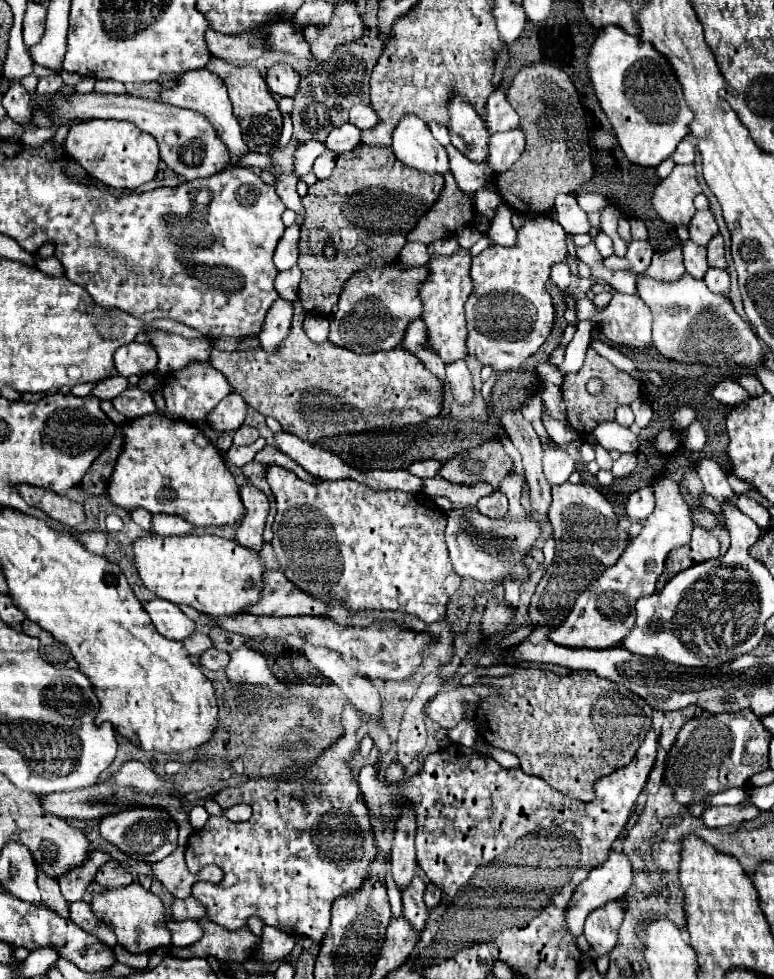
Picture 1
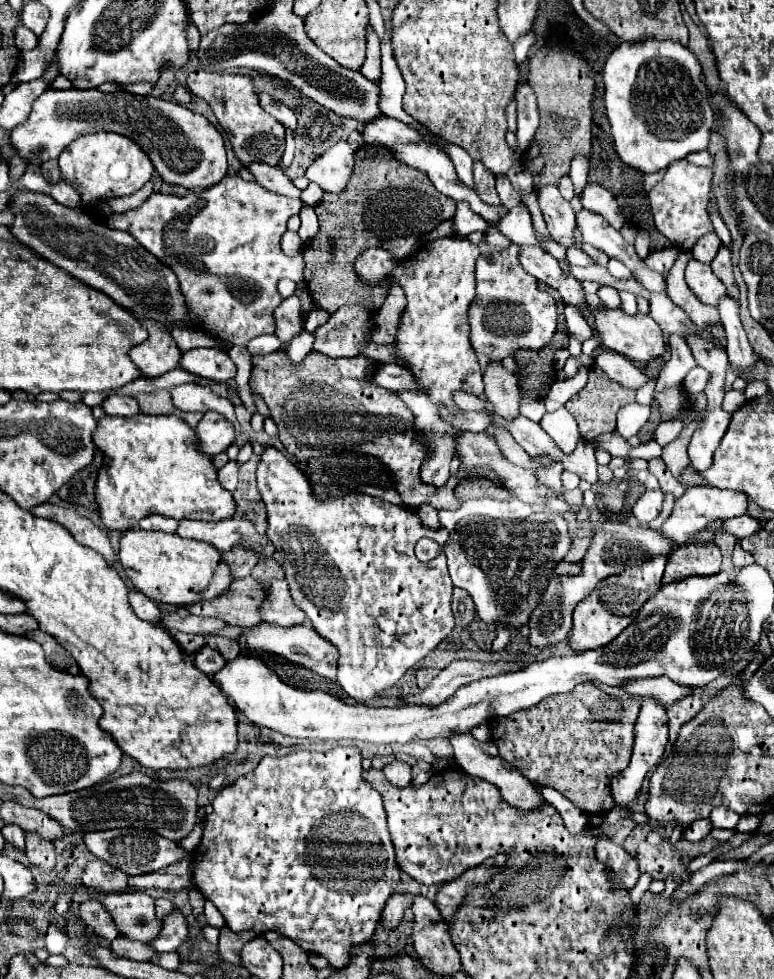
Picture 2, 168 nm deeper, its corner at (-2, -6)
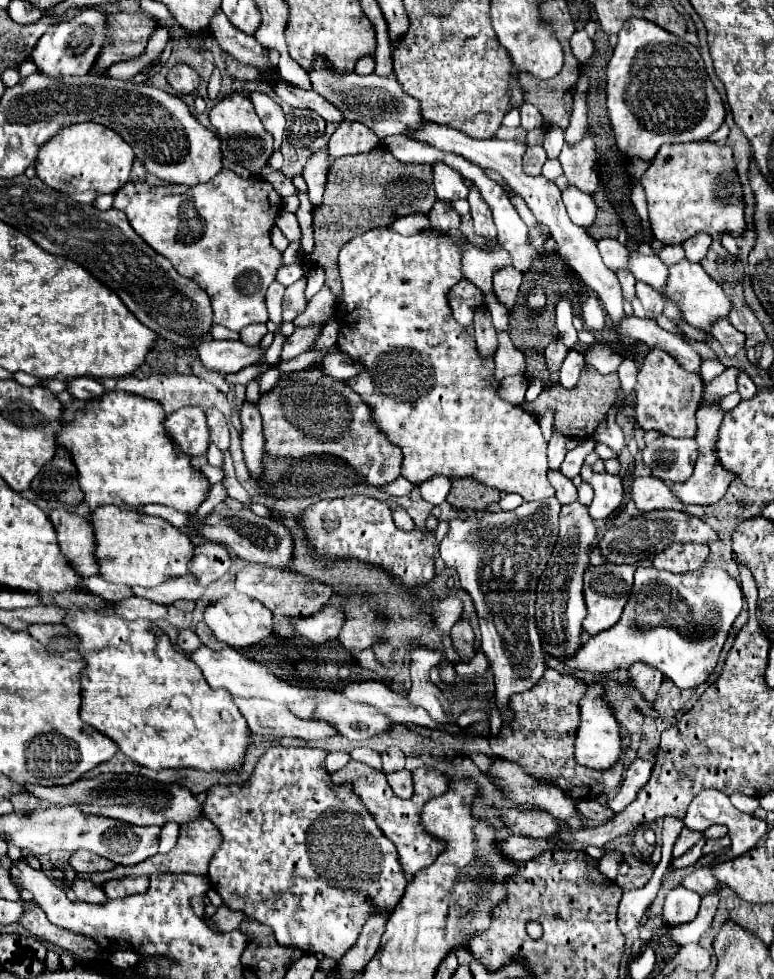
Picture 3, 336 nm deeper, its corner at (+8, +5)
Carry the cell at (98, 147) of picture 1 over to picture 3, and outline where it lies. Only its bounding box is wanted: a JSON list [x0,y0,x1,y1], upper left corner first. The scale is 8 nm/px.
[34,123,134,203]

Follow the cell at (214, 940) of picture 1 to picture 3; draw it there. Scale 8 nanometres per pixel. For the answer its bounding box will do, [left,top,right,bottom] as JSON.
[212,905,242,933]

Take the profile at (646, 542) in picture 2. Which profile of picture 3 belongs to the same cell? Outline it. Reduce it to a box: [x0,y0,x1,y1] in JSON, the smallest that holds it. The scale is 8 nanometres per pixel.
[598,511,718,565]

